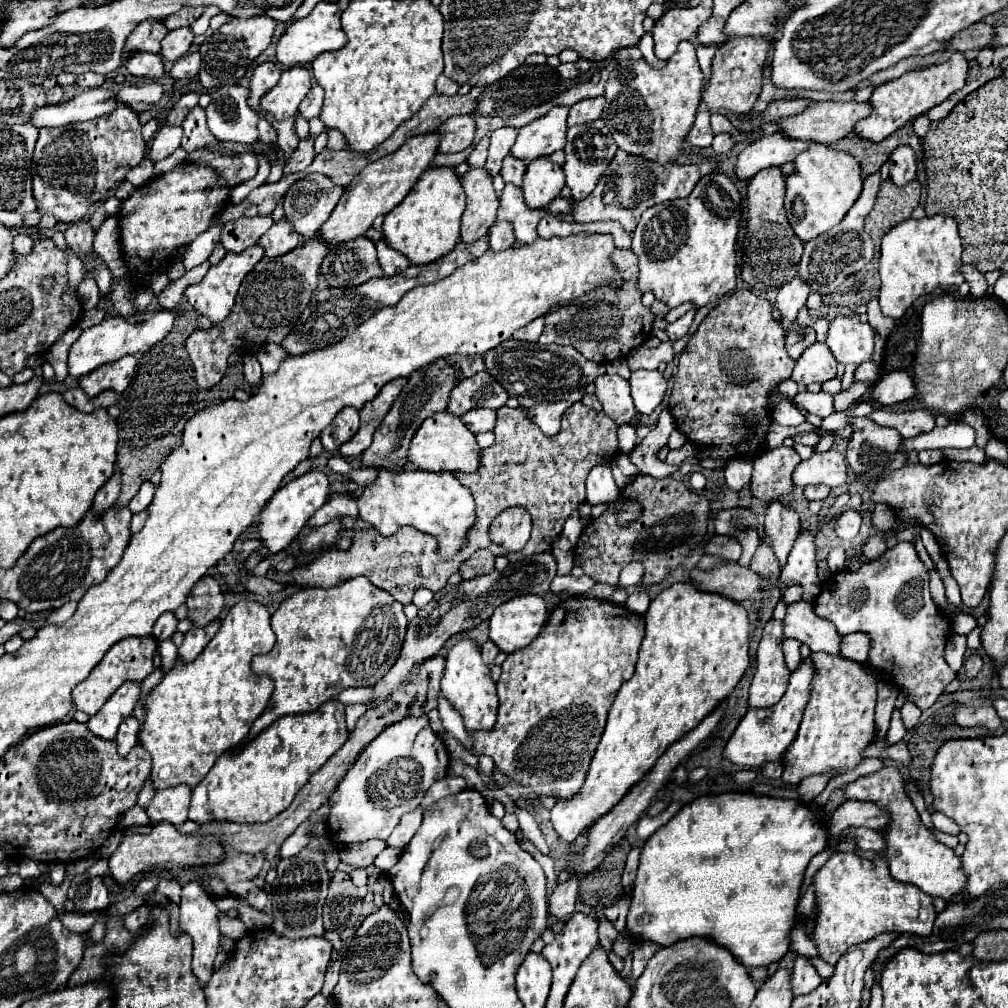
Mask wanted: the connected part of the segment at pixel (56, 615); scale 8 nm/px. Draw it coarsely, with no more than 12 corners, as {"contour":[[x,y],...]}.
{"contour":[[71,601],[46,618],[49,624],[67,621],[74,614],[77,602]]}

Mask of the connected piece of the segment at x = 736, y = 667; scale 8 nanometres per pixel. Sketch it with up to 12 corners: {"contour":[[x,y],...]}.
{"contour":[[651,600],[565,842],[611,810],[749,666],[739,602]]}

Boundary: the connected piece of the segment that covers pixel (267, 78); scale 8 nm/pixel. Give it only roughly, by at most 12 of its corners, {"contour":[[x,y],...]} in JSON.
{"contour":[[261,62],[251,76],[249,106],[259,110],[261,96],[279,82],[281,70]]}

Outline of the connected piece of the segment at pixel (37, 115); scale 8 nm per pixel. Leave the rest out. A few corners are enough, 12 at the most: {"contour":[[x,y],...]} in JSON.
{"contour":[[93,88],[33,110],[29,124],[65,126],[109,114],[113,90]]}

